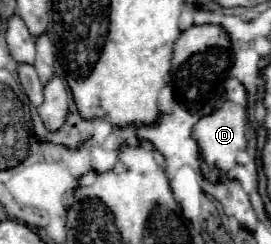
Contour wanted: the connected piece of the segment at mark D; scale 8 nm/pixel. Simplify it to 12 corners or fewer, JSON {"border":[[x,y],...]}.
{"border":[[226,100],[192,134],[222,174],[246,148],[246,110]]}

